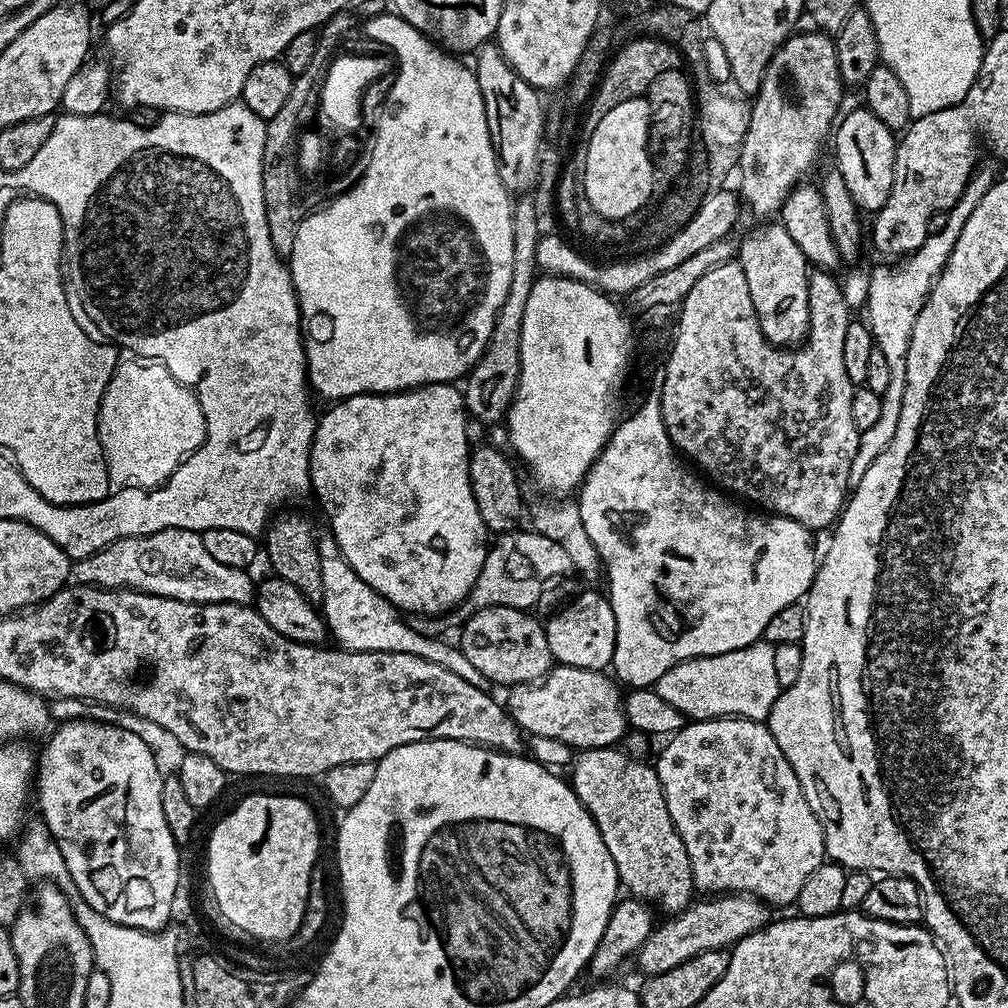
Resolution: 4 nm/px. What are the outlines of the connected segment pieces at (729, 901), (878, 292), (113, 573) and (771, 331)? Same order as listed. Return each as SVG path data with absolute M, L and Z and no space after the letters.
M743 892L712 894L700 899L689 904L681 912L675 913L671 918L665 919L668 921L661 928L660 925L653 927L652 933L634 956L634 960L640 963L645 977L664 974L666 970L672 970L674 966L680 966L682 962L703 952L735 946L742 938L754 934L770 920L769 909L764 901Z
M984 166L977 167L968 179L966 190L962 190L962 198L958 198L958 202L954 202L954 206L948 209L946 226L942 226L942 230L937 232L929 232L928 237L922 242L922 246L918 246L918 250L908 253L899 262L893 263L896 264L893 268L874 269L872 277L868 280L868 316L866 315L866 323L868 329L872 332L874 347L882 350L882 354L886 357L886 363L890 366L890 386L886 386L882 396L881 416L875 420L874 426L870 426L870 430L860 434L858 454L854 454L854 466L850 466L850 485L852 486L862 482L862 474L866 474L866 470L870 470L870 466L874 466L874 458L878 458L878 454L882 454L882 450L886 450L886 446L890 446L890 438L894 438L894 430L898 430L898 418L902 415L902 398L906 394L906 354L910 354L910 338L914 334L914 322L918 322L918 314L928 300L932 287L936 284L936 280L942 274L944 267L948 265L948 259L954 250L954 242L958 242L958 234L962 234L962 226L966 226L970 214L974 214L978 202L982 202L986 190L990 190L997 179L998 173L994 169L984 168Z
M172 527L166 530L156 531L152 535L135 536L134 538L126 538L116 540L110 545L110 547L104 548L102 551L95 552L92 556L87 556L84 559L77 560L72 565L71 577L82 586L97 587L97 588L110 588L113 590L119 590L122 588L129 588L132 591L152 593L155 596L174 598L178 601L186 601L192 604L247 604L249 605L255 597L256 584L251 580L251 573L247 569L234 568L225 566L222 562L217 562L209 553L207 553L205 546L202 543L200 533L186 530L185 528Z
M761 224L764 225L754 229L738 244L738 259L746 274L746 286L750 286L750 302L754 302L754 314L769 344L778 348L799 346L808 339L810 265L802 250L798 250L798 242L786 234L783 224Z

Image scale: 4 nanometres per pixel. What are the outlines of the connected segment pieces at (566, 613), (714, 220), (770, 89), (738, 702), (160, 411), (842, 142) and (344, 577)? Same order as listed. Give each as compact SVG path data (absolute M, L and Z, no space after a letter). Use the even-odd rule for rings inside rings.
M584 592L576 596L561 612L553 614L544 624L546 642L550 642L553 661L575 668L604 670L611 665L616 645L616 619L612 603L600 592Z
M724 190L709 191L698 214L694 214L688 225L678 230L678 234L674 234L674 238L670 238L661 248L635 254L636 256L630 257L629 260L616 260L613 264L595 264L594 261L587 260L578 249L571 248L562 237L541 235L536 251L537 269L545 276L563 278L577 284L590 284L593 288L616 298L627 297L628 293L642 286L642 282L663 274L666 270L674 270L674 266L678 266L678 262L686 262L686 258L694 258L694 254L698 254L698 250L706 250L710 242L718 242L733 235L732 227L740 216L741 201L735 191L732 191L733 193L720 191Z
M797 31L785 40L783 46L770 58L766 66L766 74L760 83L760 89L754 94L750 126L746 130L746 138L742 142L740 151L738 192L745 201L748 199L752 203L754 215L764 216L760 218L775 217L783 206L784 199L791 194L797 184L807 177L804 175L815 166L816 159L820 156L824 135L827 132L829 135L833 131L834 121L841 111L840 99L844 96L846 85L841 80L838 70L835 39L827 32L811 31Z
M757 642L726 654L684 660L666 670L654 687L665 702L682 710L689 721L739 718L764 722L782 691L774 671L774 647L767 642Z
M130 348L122 364L122 378L114 380L108 390L102 410L102 428L96 440L108 480L118 480L114 492L144 490L146 494L156 493L160 482L176 480L176 472L180 472L184 464L192 464L192 460L208 448L208 439L208 412L204 412L200 388L188 384L188 380L180 380L180 376L168 368L168 360L148 356L148 352L140 352L140 348Z
M867 106L859 107L853 112L845 111L835 125L834 168L842 174L842 182L846 182L846 190L850 190L850 198L856 203L857 209L864 214L875 214L879 208L886 206L886 198L890 198L898 140L886 126L882 126L882 122L878 122L878 118L874 118Z
M330 534L319 537L320 561L322 562L322 582L324 583L324 603L322 615L327 631L337 640L341 649L350 652L397 652L398 654L414 654L418 658L426 658L430 662L438 662L438 666L446 666L446 670L454 670L458 678L470 682L470 686L478 686L478 690L489 690L486 674L481 672L466 659L455 643L447 644L444 640L435 640L432 636L423 636L416 628L407 624L405 617L382 594L378 594L348 563Z

